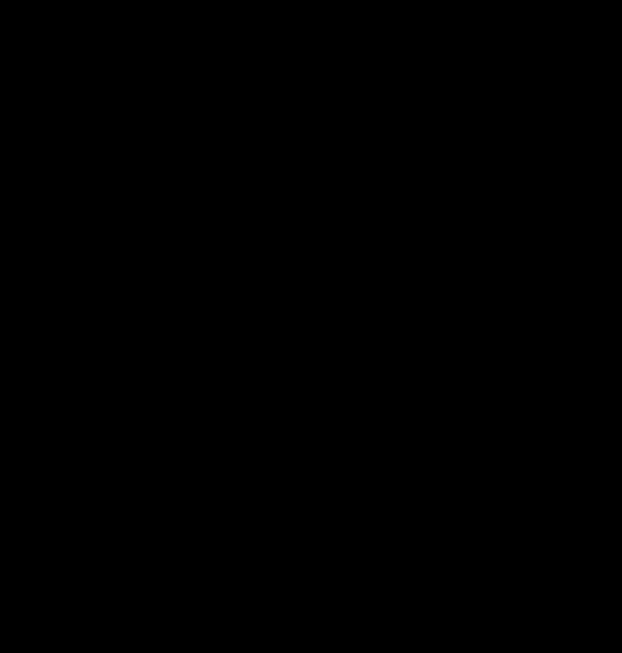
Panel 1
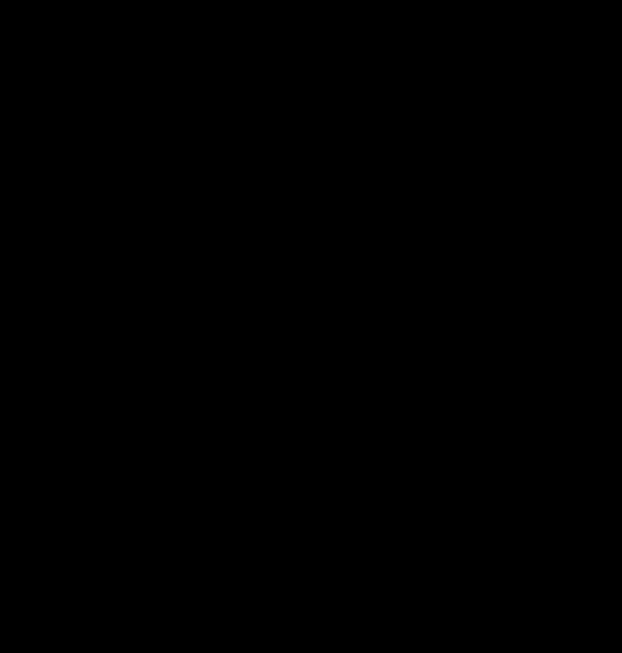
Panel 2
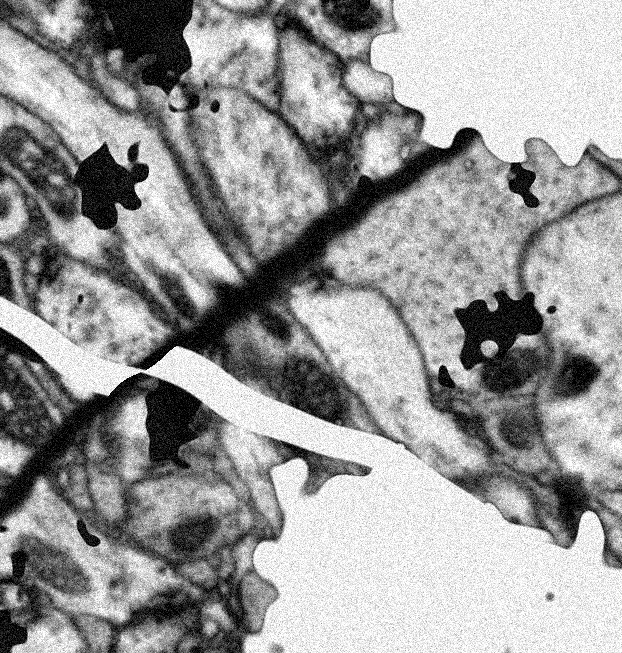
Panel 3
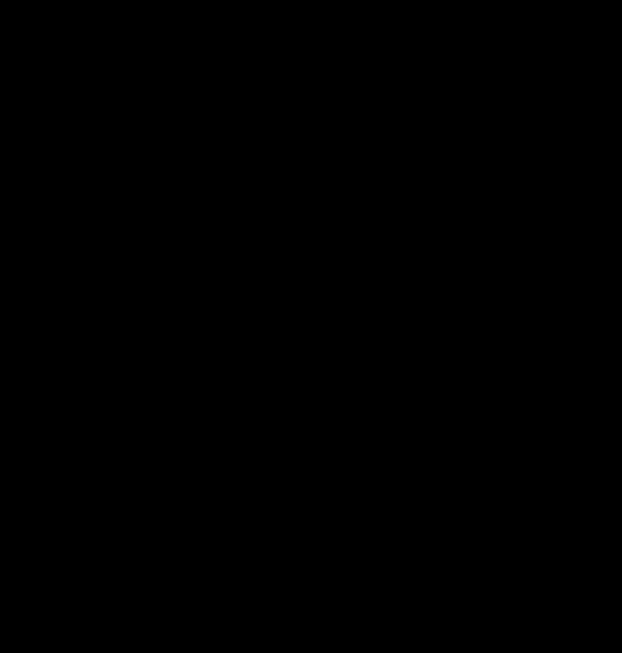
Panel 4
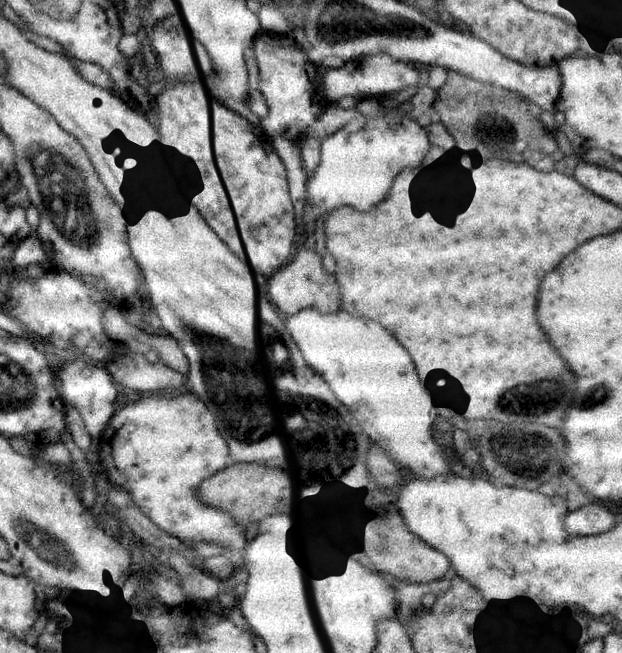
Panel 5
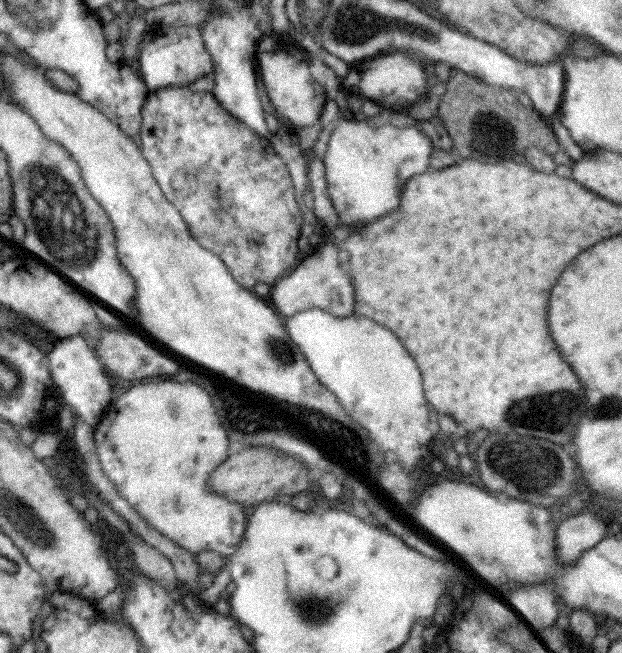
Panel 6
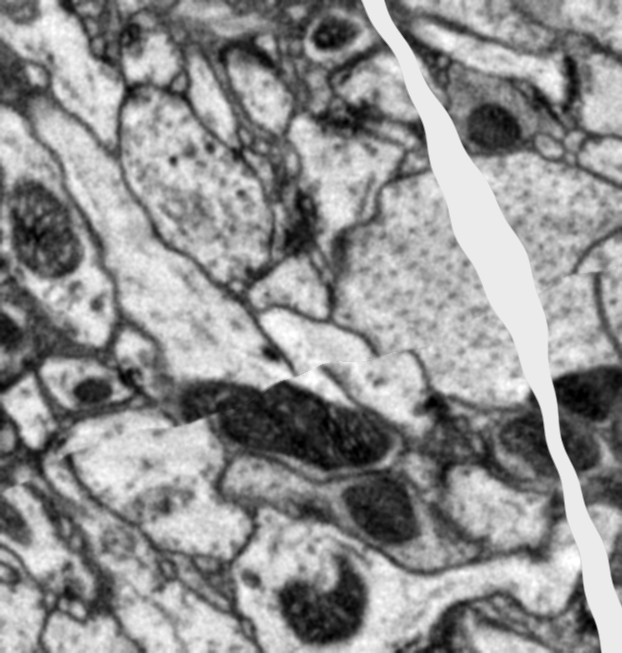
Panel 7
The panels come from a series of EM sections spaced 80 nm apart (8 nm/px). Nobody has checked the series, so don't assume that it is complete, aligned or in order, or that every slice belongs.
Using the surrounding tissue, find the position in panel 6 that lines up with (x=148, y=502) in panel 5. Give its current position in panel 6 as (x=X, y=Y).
(x=144, y=495)

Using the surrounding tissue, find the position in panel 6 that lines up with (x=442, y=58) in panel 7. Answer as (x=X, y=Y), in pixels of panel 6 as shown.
(x=446, y=60)

